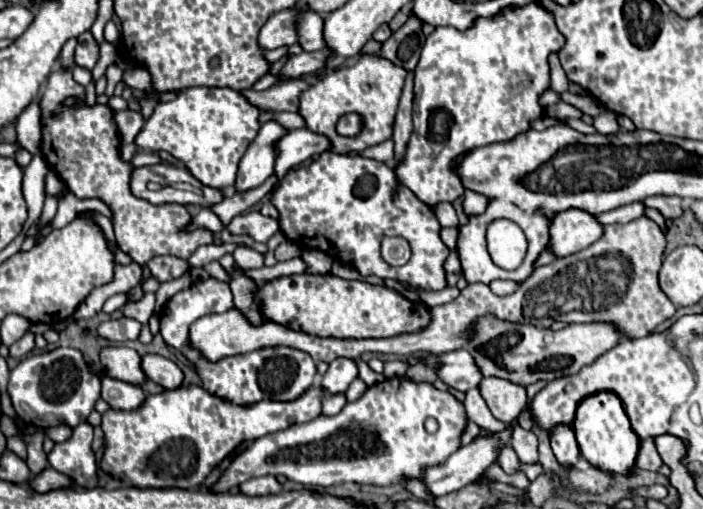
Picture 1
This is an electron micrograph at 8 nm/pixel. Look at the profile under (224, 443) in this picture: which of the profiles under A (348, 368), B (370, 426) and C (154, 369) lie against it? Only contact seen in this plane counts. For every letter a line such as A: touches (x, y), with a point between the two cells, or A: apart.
A: touches (321, 388)
B: touches (286, 427)
C: touches (171, 389)

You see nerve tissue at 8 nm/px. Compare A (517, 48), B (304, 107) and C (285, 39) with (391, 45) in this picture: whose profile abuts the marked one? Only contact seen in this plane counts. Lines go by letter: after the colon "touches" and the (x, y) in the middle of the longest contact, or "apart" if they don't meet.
A: touches (420, 52)
B: touches (392, 62)
C: apart

